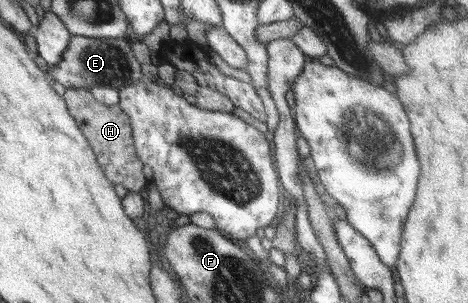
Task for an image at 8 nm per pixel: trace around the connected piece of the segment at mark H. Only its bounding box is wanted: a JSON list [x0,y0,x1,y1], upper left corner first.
[64,87,149,193]

